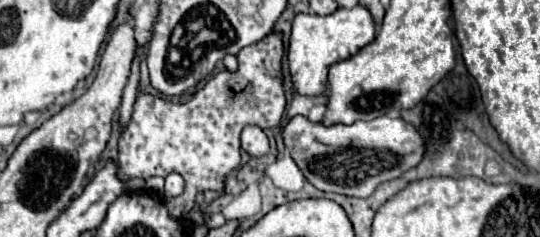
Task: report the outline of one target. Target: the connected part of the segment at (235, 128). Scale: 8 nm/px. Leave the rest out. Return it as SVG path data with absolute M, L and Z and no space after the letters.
M272 31L262 41L244 47L238 53L238 69L228 71L222 69L214 77L208 79L188 101L174 103L168 97L156 97L150 93L140 91L134 101L134 111L130 121L120 131L120 177L166 177L170 173L180 173L186 181L186 191L180 197L165 200L167 209L172 217L180 221L190 213L194 207L194 197L200 191L218 191L224 193L226 175L240 165L240 131L246 125L258 127L278 127L286 109L286 93L284 93L284 75L282 75L282 57L284 57L284 43L282 33Z

